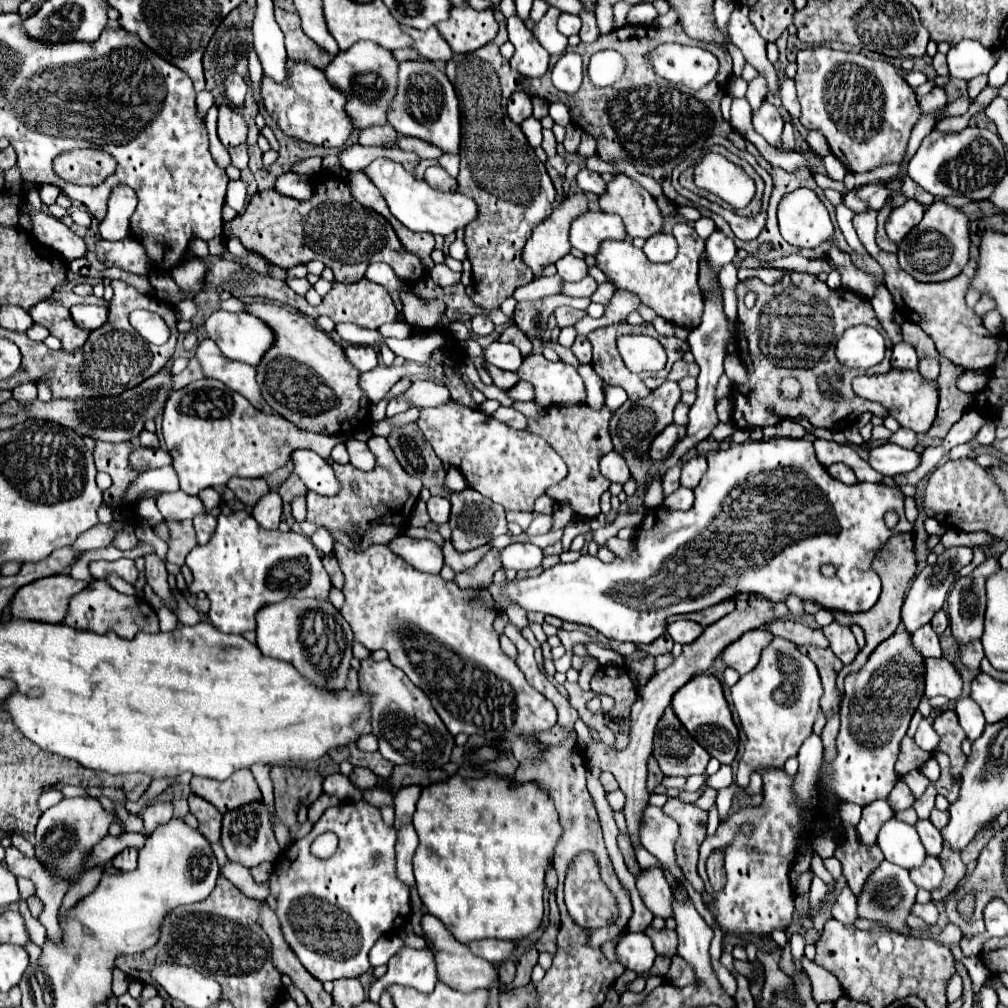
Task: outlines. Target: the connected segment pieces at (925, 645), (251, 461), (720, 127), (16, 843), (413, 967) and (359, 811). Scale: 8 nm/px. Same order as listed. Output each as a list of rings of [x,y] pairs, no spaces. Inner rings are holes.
[[[931,623],[923,625],[917,629],[917,633],[913,635],[913,643],[923,651],[925,657],[941,657],[941,647],[939,647],[939,637],[933,631]]]
[[[201,379],[177,389],[165,403],[163,437],[173,457],[181,489],[197,495],[205,487],[225,485],[231,477],[265,477],[283,467],[295,449],[313,449],[323,459],[345,437],[313,435],[275,415],[261,415],[243,395],[229,391],[221,381]]]
[[[679,23],[669,29],[651,27],[651,25],[649,27],[625,25],[617,31],[611,31],[609,35],[601,35],[591,45],[581,43],[577,47],[569,47],[569,51],[577,51],[583,57],[585,65],[589,65],[593,51],[617,49],[619,53],[623,53],[627,59],[627,71],[625,71],[623,79],[617,81],[615,85],[595,87],[589,81],[589,77],[585,75],[581,89],[575,95],[569,95],[569,93],[555,89],[555,85],[551,83],[551,71],[547,71],[539,79],[523,79],[523,85],[525,85],[525,93],[529,93],[531,97],[541,97],[549,103],[561,101],[571,109],[571,119],[581,117],[583,129],[599,139],[597,155],[603,161],[631,163],[639,173],[651,175],[655,181],[659,181],[665,197],[669,197],[677,205],[685,205],[687,199],[683,199],[671,185],[671,171],[687,155],[701,149],[711,135],[729,137],[733,133],[733,127],[725,123],[725,119],[721,117],[721,109],[719,109],[721,97],[727,95],[729,79],[733,75],[733,71],[731,71],[733,63],[731,63],[731,57],[721,47],[703,43],[703,47],[709,47],[709,51],[713,51],[719,59],[717,77],[709,85],[705,85],[697,91],[687,89],[685,85],[679,85],[679,83],[665,83],[665,79],[657,79],[657,75],[653,75],[653,69],[647,63],[647,51],[665,41],[681,43],[681,45],[697,43],[695,39],[685,35],[685,31]]]
[[[9,833],[7,837],[11,839],[13,847],[15,847],[15,849],[19,849],[21,853],[25,853],[27,857],[33,857],[33,855],[35,855],[35,849],[33,849],[33,845],[31,845],[31,843],[29,843],[25,837],[21,837],[19,833]]]
[[[403,947],[397,955],[393,955],[393,959],[389,959],[387,967],[387,973],[370,987],[369,999],[373,1002],[379,1002],[389,985],[405,985],[421,993],[431,993],[437,983],[435,957],[429,949]]]
[[[367,801],[339,803],[325,809],[321,819],[313,825],[311,833],[281,853],[269,883],[271,895],[277,897],[275,913],[281,921],[285,941],[301,965],[321,983],[341,977],[359,977],[369,971],[369,951],[375,941],[387,931],[399,929],[411,913],[409,887],[395,875],[395,829],[387,827],[381,819],[381,811]],[[325,831],[333,831],[339,837],[339,849],[331,859],[317,859],[311,855],[309,847],[313,839]],[[375,855],[381,855],[381,859],[375,861]]]

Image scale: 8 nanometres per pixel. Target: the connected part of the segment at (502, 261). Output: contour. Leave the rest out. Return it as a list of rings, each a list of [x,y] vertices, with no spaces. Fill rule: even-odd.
[[[499,25],[499,35],[487,43],[485,47],[467,53],[467,55],[453,55],[453,59],[445,65],[445,75],[453,83],[459,105],[461,105],[461,147],[465,153],[461,153],[461,171],[457,175],[459,193],[475,199],[479,205],[479,217],[465,227],[465,243],[469,249],[469,261],[473,265],[473,285],[477,289],[473,301],[483,309],[499,309],[499,305],[513,295],[513,291],[533,279],[531,269],[523,263],[521,253],[531,237],[531,231],[535,225],[539,225],[543,219],[547,219],[553,211],[555,201],[555,187],[545,171],[545,165],[537,159],[533,147],[527,143],[521,125],[513,123],[507,115],[507,101],[513,91],[517,91],[521,83],[521,73],[513,71],[509,67],[509,61],[501,57],[499,47],[507,41],[507,29],[505,35]]]

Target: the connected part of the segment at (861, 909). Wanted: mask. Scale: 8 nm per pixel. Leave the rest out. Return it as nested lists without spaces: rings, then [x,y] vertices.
[[[881,861],[879,867],[873,869],[873,873],[867,877],[861,893],[857,895],[857,915],[859,919],[873,921],[889,931],[897,931],[897,933],[909,931],[907,917],[913,911],[915,895],[917,895],[917,885],[909,879],[909,871],[897,867],[895,863]]]

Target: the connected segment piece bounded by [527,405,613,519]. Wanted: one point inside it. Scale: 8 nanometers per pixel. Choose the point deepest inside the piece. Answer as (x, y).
(579, 434)

